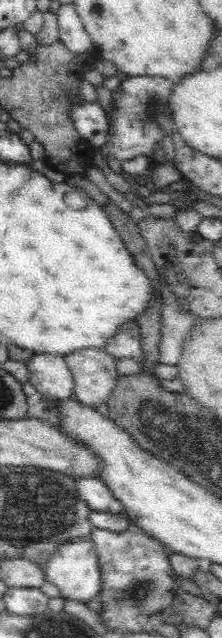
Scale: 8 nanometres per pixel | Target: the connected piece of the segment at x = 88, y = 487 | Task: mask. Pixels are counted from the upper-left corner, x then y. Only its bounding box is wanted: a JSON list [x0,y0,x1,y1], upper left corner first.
[76,478,123,514]

